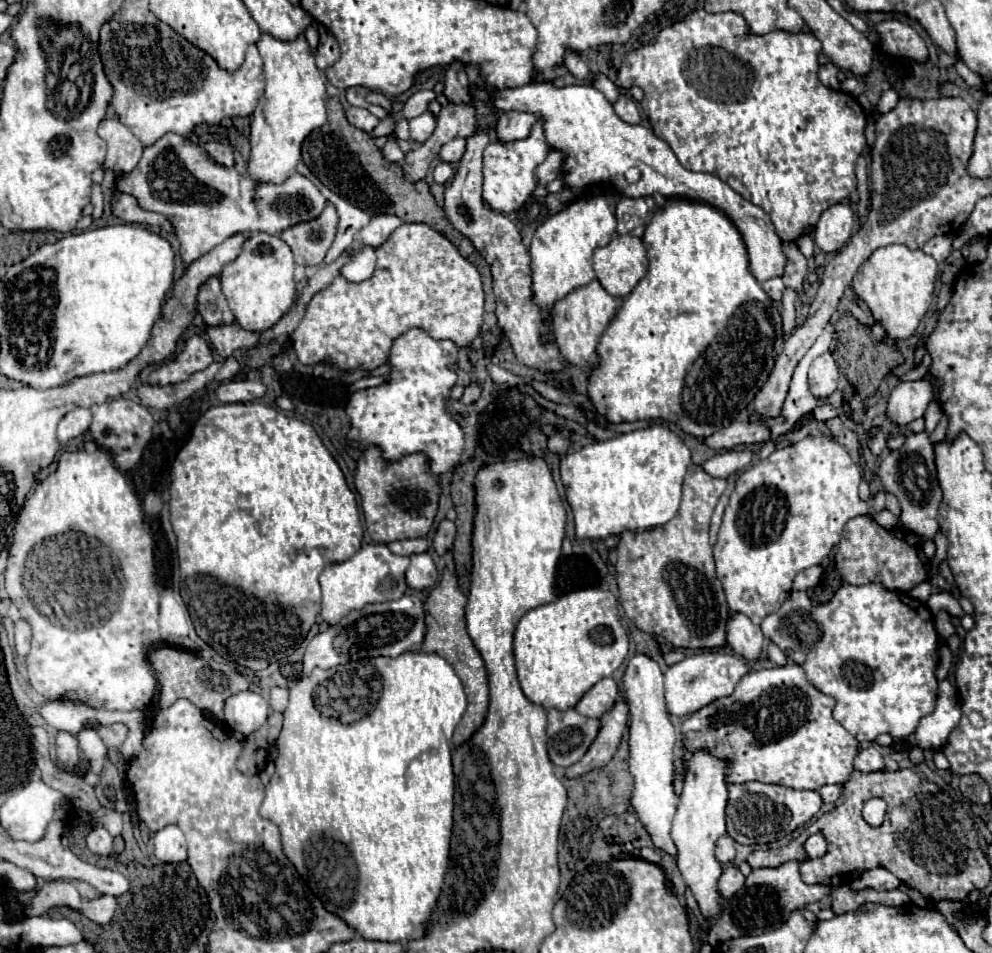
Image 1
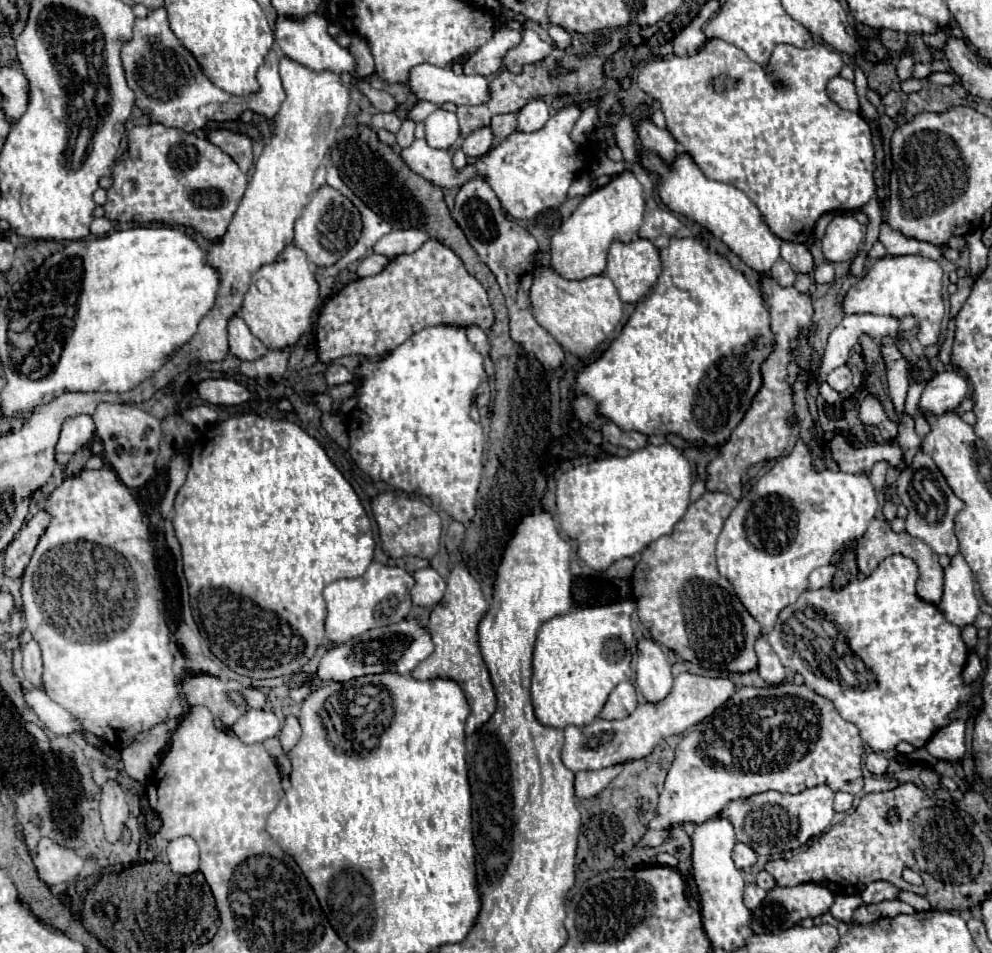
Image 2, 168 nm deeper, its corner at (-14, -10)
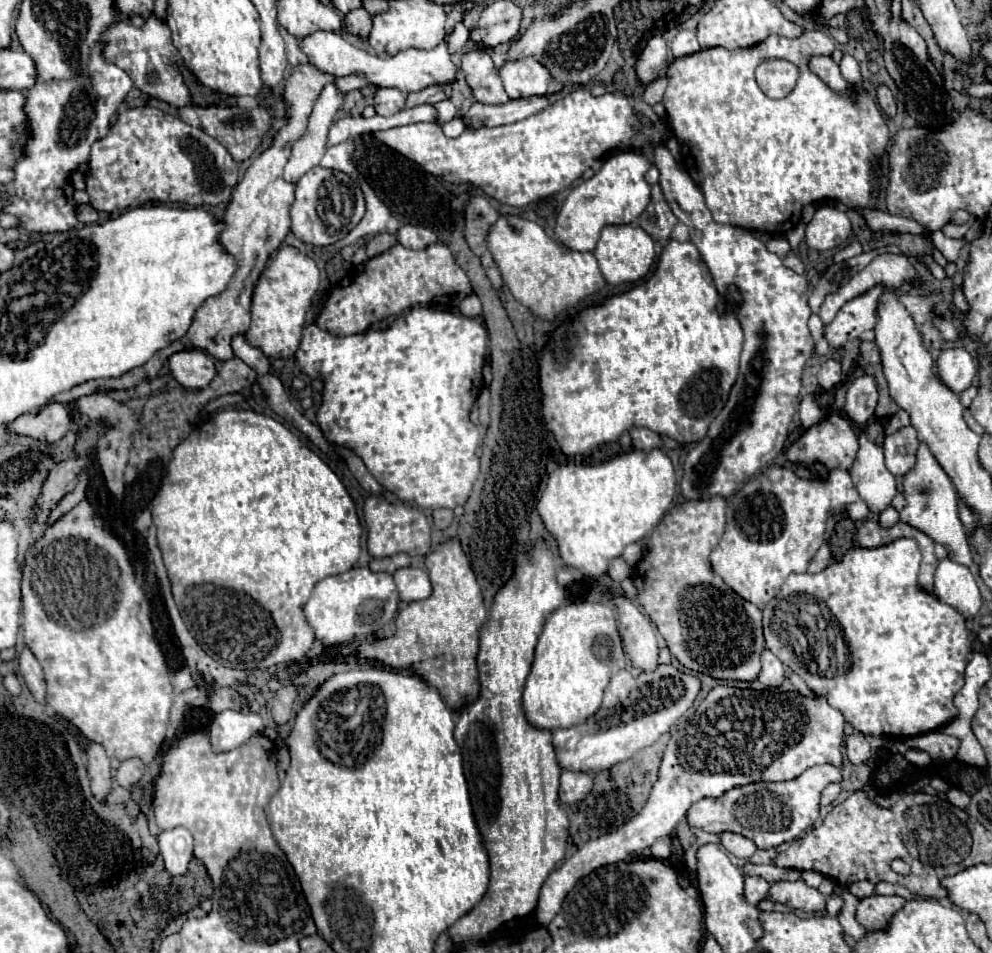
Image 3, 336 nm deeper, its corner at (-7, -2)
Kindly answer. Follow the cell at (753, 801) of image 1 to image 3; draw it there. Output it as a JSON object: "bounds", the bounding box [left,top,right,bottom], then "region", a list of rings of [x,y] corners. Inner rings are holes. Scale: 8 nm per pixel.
{"bounds":[687,765,841,849],"region":[[[815,765],[803,775],[781,781],[781,783],[751,783],[745,787],[735,787],[717,799],[703,799],[691,805],[687,811],[687,823],[709,833],[739,833],[751,839],[759,849],[779,847],[781,843],[793,841],[803,831],[811,829],[819,819],[819,799],[825,785],[841,781],[841,771],[833,765]]]}

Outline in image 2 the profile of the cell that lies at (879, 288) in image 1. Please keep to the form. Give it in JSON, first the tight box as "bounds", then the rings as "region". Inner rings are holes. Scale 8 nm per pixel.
{"bounds":[842,257,944,345],"region":[[[882,257],[872,269],[848,289],[842,309],[846,315],[852,313],[874,313],[874,315],[892,315],[906,317],[914,315],[918,319],[918,341],[926,345],[936,345],[940,339],[940,323],[944,317],[942,301],[942,267],[926,257]]]}

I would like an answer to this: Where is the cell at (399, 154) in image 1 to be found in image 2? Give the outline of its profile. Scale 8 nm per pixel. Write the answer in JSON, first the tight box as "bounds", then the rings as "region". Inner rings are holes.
{"bounds":[396,117,416,147],"region":[[[408,117],[402,121],[400,131],[396,133],[396,141],[398,141],[400,147],[408,147],[414,141],[414,127],[416,127],[416,123],[412,119],[408,119]]]}

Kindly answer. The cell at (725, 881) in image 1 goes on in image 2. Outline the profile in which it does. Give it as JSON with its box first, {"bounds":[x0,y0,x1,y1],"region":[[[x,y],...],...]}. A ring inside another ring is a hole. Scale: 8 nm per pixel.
{"bounds":[744,885,766,911],"region":[[[746,885],[746,891],[744,891],[744,903],[746,903],[748,909],[754,911],[754,909],[762,903],[764,897],[766,897],[766,891],[764,891],[764,889],[760,889],[758,885]]]}

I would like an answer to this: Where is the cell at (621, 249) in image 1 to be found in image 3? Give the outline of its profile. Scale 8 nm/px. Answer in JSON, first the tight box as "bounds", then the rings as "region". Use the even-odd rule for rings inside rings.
{"bounds":[593,225,655,285],"region":[[[607,225],[601,231],[601,239],[599,239],[593,255],[599,261],[599,269],[607,283],[627,285],[627,283],[637,283],[651,271],[651,265],[655,263],[655,243],[641,227]]]}

